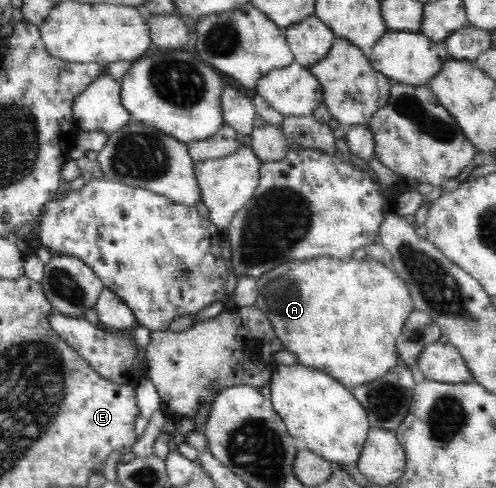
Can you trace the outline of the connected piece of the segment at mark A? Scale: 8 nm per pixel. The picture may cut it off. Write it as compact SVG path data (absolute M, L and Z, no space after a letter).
M373 255L362 259L353 259L351 257L337 259L331 256L325 256L325 258L315 256L315 258L317 258L317 260L307 260L307 262L289 260L288 262L283 262L283 264L279 264L279 266L275 268L271 268L269 272L265 272L259 276L260 280L257 280L258 296L255 306L269 317L269 320L274 326L276 337L283 343L285 349L297 355L299 363L303 366L308 366L327 373L351 391L361 384L367 384L373 380L377 380L379 377L385 376L385 374L397 365L399 355L396 354L395 340L397 340L402 333L402 328L407 317L414 312L414 304L407 283L405 283L393 268L387 268Z

